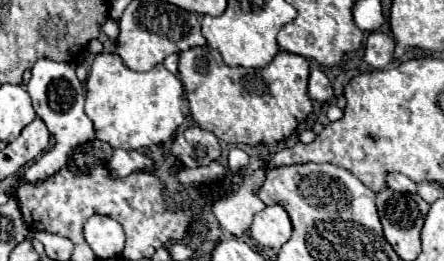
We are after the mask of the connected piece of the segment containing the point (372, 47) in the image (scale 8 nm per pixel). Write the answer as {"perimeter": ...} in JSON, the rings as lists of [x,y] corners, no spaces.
{"perimeter":[[[375,31],[365,41],[365,55],[363,61],[373,69],[385,69],[395,57],[395,41],[393,37]]]}

